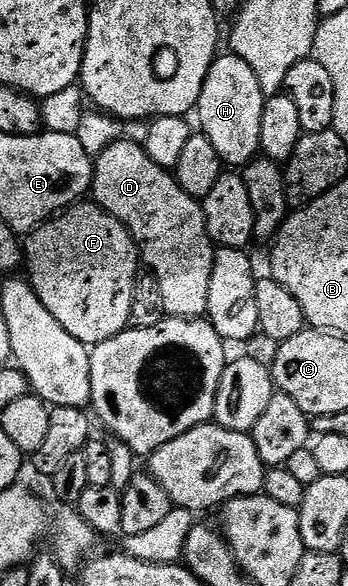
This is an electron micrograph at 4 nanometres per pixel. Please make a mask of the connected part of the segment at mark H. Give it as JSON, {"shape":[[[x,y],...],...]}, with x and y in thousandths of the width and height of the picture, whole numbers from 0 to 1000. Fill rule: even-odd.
{"shape":[[[672,92],[641,94],[621,94],[618,104],[606,108],[589,147],[578,154],[566,193],[572,212],[583,217],[575,218],[580,230],[612,242],[612,256],[624,256],[644,282],[687,290],[747,265],[750,188],[761,166],[750,140],[739,140],[739,126],[727,126],[716,106]]]}

